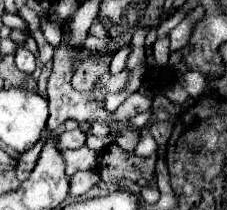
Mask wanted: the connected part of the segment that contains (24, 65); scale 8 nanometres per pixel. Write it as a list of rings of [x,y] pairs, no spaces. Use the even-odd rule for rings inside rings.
[[[18,49],[16,51],[16,67],[24,73],[32,73],[34,71],[34,55],[28,53],[26,49]]]

